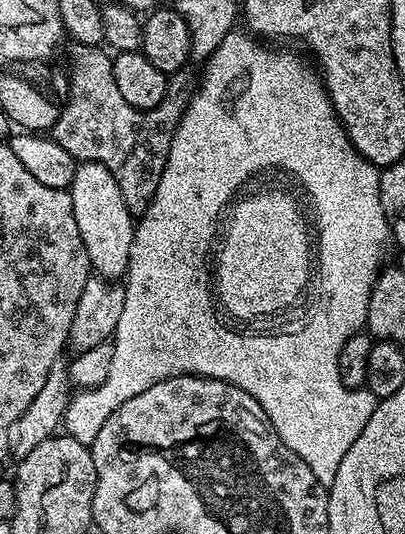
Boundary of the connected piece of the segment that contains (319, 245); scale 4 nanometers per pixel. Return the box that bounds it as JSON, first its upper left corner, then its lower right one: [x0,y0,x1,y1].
[63,29,389,488]

